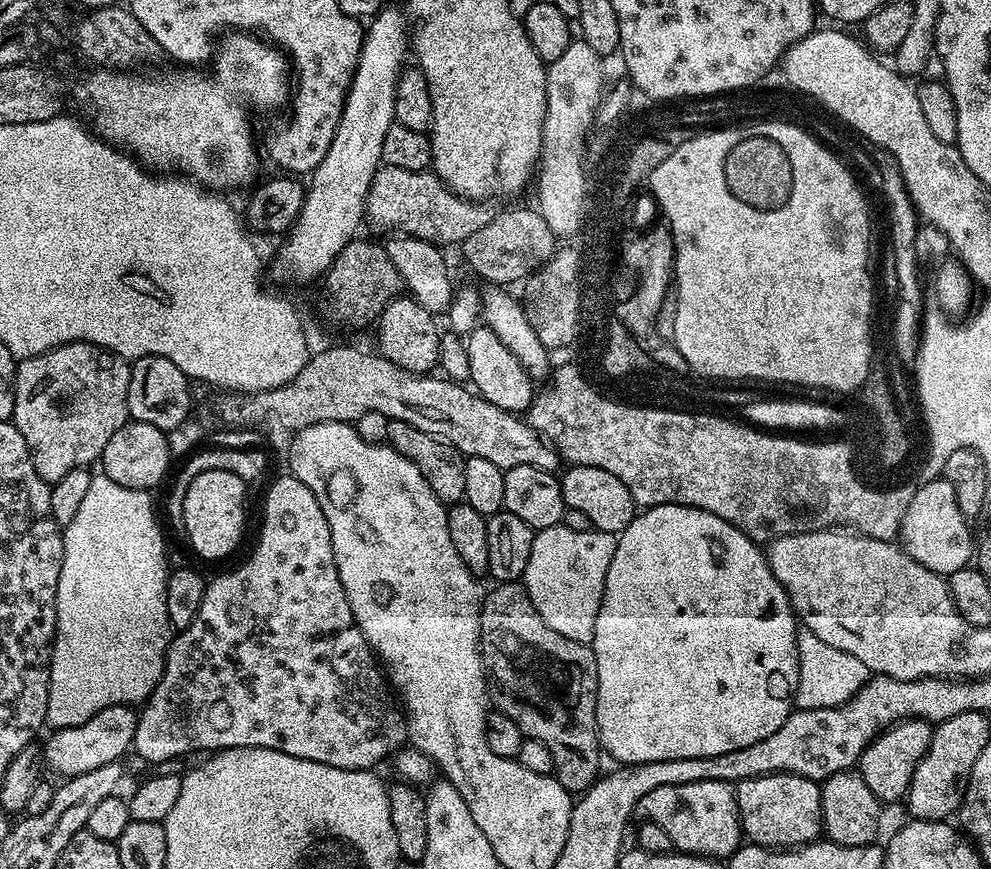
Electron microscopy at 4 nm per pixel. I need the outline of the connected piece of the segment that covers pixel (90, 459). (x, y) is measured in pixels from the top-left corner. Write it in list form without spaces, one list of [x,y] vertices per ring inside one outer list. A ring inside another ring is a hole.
[[[79,340],[73,344],[63,344],[57,348],[46,350],[37,356],[25,356],[16,365],[16,397],[14,398],[14,414],[11,421],[26,438],[26,446],[30,450],[30,458],[34,462],[34,470],[42,479],[55,482],[70,474],[70,470],[75,468],[88,468],[99,461],[100,455],[106,450],[106,442],[114,434],[114,430],[122,430],[122,426],[128,423],[128,391],[130,390],[130,364],[122,356],[115,356],[113,352],[107,352],[105,348],[99,348],[93,344],[87,344],[84,340]]]

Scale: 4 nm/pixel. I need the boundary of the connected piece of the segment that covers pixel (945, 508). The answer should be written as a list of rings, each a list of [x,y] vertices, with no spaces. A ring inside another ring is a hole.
[[[943,478],[932,479],[921,485],[914,494],[913,501],[910,502],[909,509],[904,512],[904,517],[900,523],[899,543],[914,562],[926,566],[930,570],[941,574],[951,574],[969,567],[974,556],[974,532],[968,529],[969,517],[958,510],[958,494],[954,494],[954,486]]]

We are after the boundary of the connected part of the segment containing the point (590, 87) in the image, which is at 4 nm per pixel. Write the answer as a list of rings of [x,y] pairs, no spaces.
[[[583,38],[573,39],[570,46],[566,46],[559,58],[554,58],[552,64],[546,68],[546,114],[544,115],[544,146],[542,159],[538,164],[538,180],[540,176],[540,204],[538,211],[540,217],[550,226],[554,233],[556,230],[564,232],[576,228],[578,210],[581,209],[581,174],[579,167],[580,136],[587,127],[592,109],[596,105],[597,88],[601,85],[602,66],[601,56]]]

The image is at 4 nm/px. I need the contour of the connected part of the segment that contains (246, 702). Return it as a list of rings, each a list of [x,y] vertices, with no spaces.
[[[280,476],[268,488],[264,496],[264,525],[260,528],[260,541],[245,564],[233,572],[209,579],[204,585],[202,606],[190,626],[179,629],[169,643],[168,656],[164,660],[164,673],[156,683],[156,689],[143,701],[136,718],[136,733],[132,748],[148,764],[162,766],[168,760],[191,757],[191,752],[215,754],[226,748],[269,748],[282,754],[294,754],[294,758],[306,758],[310,762],[322,762],[326,766],[338,766],[342,770],[367,772],[375,769],[384,759],[395,757],[408,740],[408,722],[404,719],[401,705],[374,655],[362,630],[356,625],[346,590],[342,590],[342,578],[338,578],[338,566],[334,562],[334,550],[330,538],[330,526],[318,498],[297,476]]]

